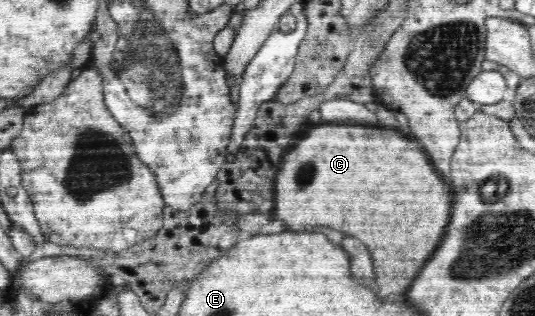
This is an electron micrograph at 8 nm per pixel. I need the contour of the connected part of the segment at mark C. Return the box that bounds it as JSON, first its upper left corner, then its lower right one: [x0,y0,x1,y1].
[273,125,452,295]

